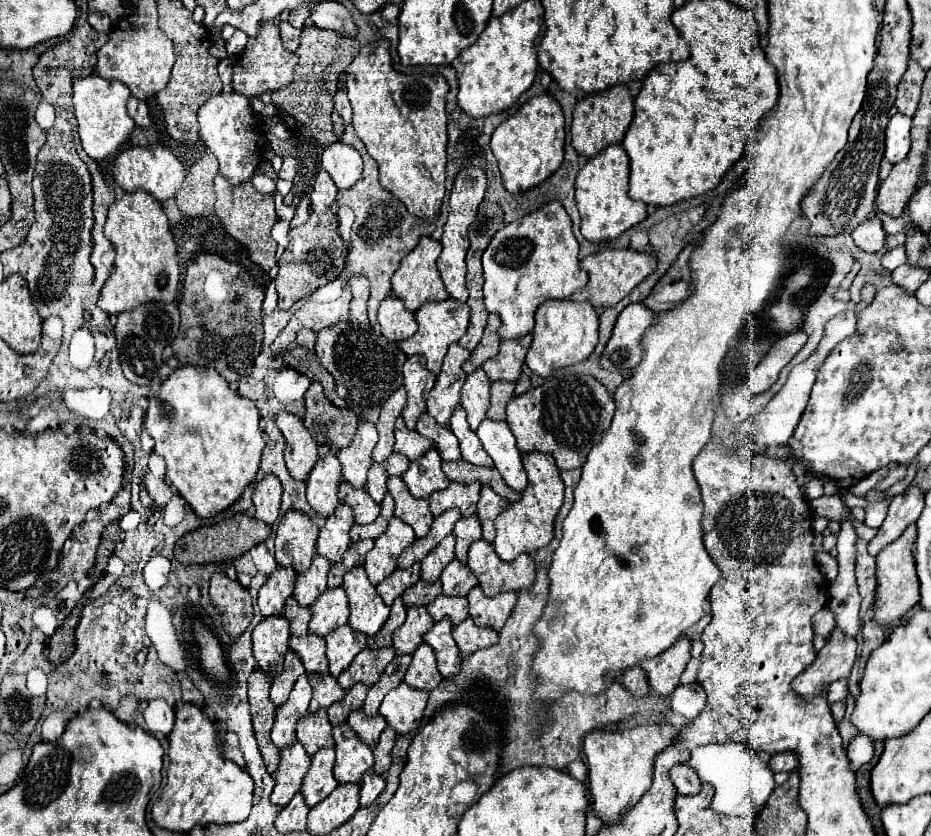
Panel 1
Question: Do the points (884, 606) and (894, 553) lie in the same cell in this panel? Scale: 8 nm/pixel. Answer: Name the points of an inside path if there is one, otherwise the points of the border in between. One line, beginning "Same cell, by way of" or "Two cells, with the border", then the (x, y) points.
Same cell, by way of (894, 581)

